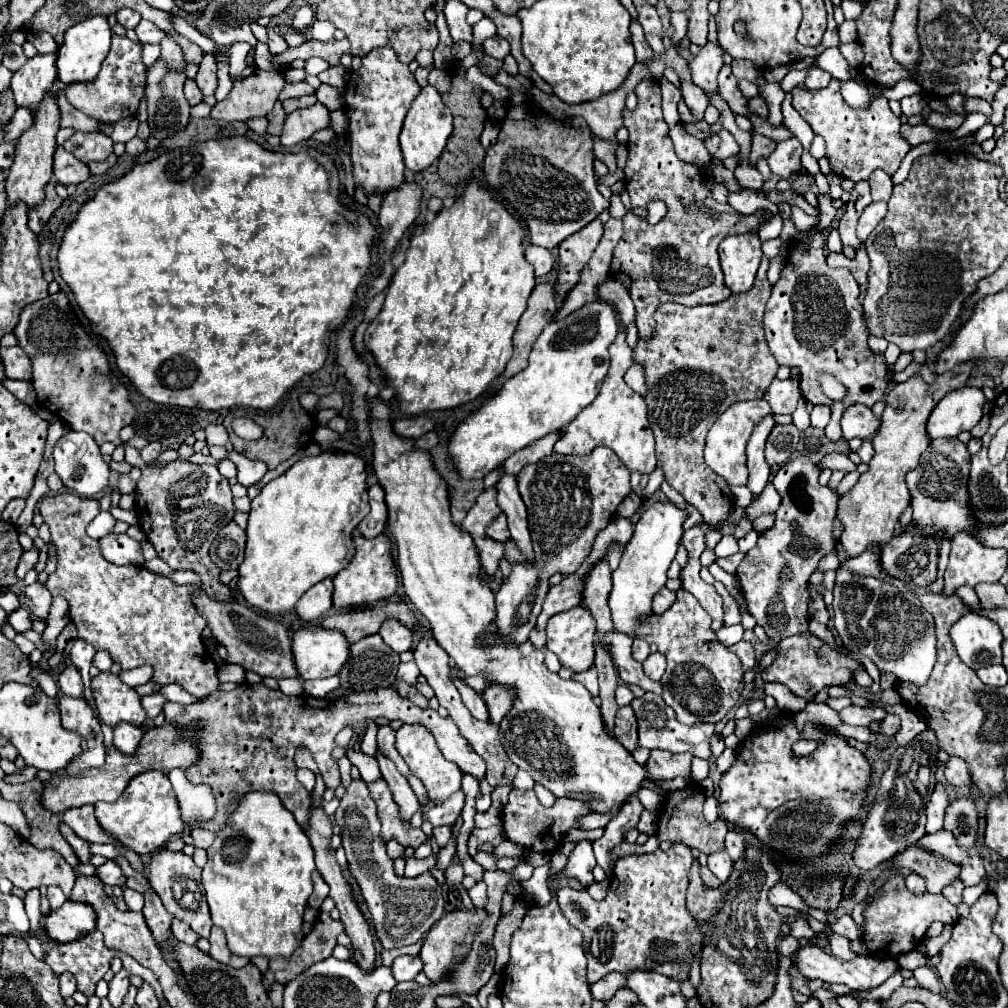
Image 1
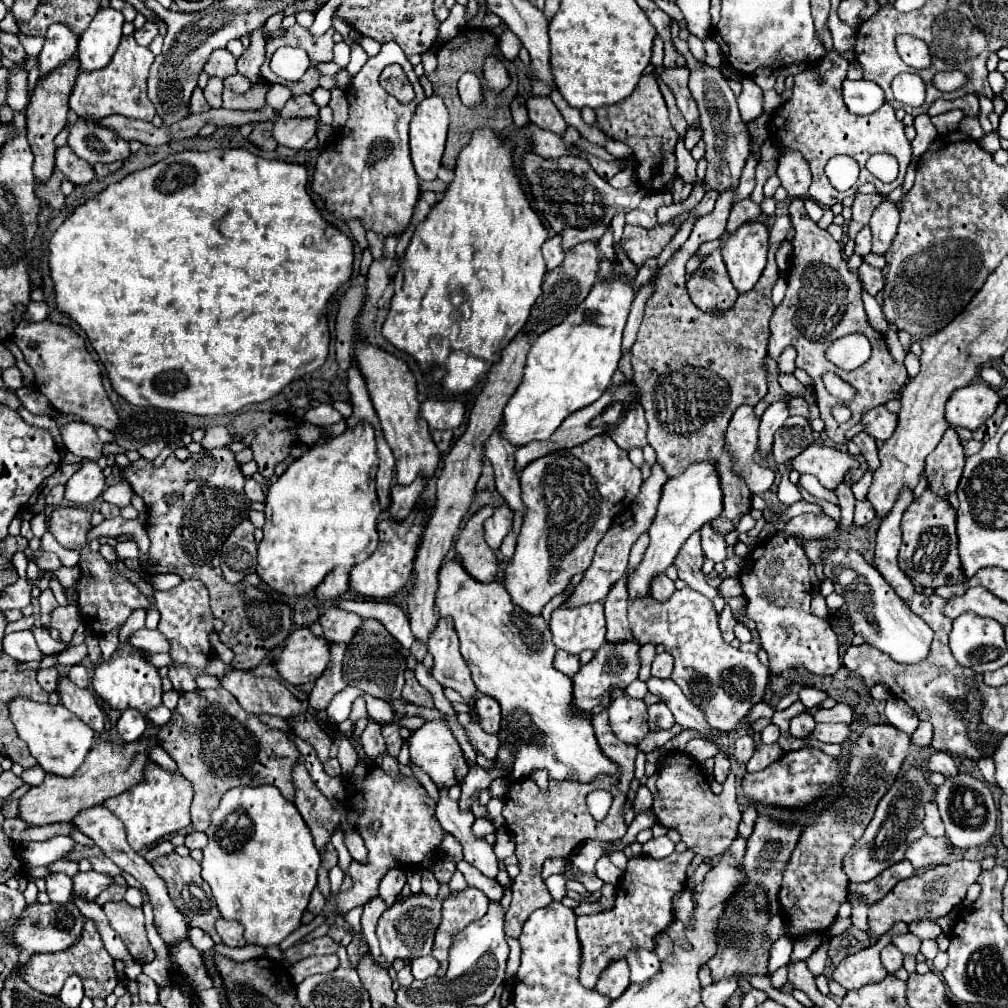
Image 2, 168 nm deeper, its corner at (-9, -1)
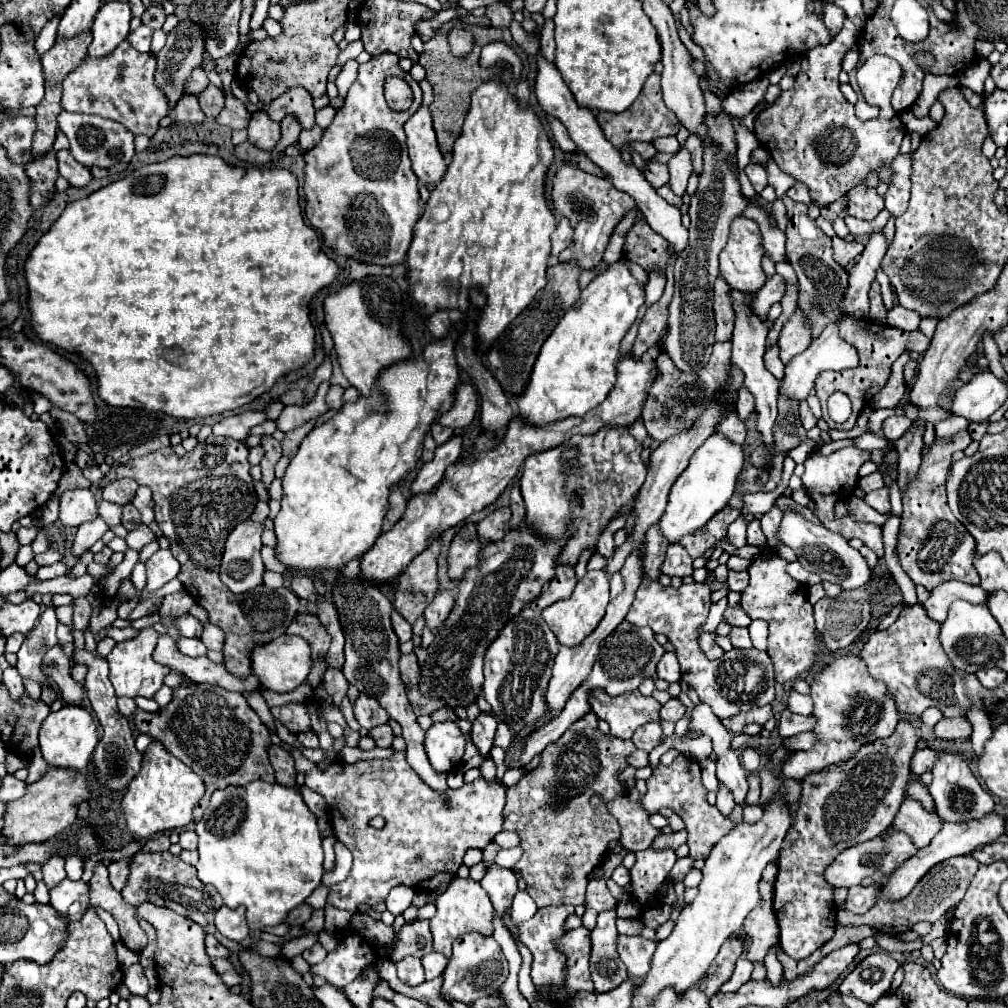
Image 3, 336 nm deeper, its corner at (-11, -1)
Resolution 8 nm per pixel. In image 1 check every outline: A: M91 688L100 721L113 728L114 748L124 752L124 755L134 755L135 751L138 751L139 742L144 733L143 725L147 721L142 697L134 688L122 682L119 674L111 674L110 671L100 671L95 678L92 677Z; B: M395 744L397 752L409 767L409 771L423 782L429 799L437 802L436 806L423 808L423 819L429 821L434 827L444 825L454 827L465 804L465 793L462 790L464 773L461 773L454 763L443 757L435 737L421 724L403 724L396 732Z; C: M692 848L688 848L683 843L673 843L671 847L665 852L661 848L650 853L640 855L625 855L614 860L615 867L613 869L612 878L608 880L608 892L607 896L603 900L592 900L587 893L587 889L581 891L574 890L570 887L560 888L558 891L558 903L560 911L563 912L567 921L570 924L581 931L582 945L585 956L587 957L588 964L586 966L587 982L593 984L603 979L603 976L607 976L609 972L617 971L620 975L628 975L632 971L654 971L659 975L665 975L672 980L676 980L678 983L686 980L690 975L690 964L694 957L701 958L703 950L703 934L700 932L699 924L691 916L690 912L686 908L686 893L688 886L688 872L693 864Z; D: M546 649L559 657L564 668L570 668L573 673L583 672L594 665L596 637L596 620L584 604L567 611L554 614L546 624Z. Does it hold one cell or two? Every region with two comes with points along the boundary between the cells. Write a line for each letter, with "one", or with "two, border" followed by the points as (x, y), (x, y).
A: two, border (112, 727), (119, 722), (134, 723), (142, 727)
B: two, border (461, 789), (455, 791), (440, 803), (437, 803)
C: one
D: one

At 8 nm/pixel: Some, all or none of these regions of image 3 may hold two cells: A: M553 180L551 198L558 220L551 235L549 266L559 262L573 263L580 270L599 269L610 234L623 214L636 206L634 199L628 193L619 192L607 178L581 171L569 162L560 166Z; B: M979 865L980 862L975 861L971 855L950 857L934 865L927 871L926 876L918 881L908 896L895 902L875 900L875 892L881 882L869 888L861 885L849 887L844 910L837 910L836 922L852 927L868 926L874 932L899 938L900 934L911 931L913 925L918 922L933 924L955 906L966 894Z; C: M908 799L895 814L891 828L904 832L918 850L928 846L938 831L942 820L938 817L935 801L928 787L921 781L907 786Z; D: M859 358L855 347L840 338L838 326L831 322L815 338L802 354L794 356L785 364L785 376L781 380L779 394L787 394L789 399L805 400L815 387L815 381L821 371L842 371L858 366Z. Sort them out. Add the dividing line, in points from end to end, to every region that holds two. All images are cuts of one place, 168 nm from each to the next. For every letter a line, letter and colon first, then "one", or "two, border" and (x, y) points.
A: two, border (558, 218), (566, 218), (574, 231), (570, 243), (558, 254), (558, 261)
B: two, border (877, 900), (868, 910), (862, 913), (844, 910)
C: two, border (909, 798), (915, 800), (926, 811), (936, 814)
D: one

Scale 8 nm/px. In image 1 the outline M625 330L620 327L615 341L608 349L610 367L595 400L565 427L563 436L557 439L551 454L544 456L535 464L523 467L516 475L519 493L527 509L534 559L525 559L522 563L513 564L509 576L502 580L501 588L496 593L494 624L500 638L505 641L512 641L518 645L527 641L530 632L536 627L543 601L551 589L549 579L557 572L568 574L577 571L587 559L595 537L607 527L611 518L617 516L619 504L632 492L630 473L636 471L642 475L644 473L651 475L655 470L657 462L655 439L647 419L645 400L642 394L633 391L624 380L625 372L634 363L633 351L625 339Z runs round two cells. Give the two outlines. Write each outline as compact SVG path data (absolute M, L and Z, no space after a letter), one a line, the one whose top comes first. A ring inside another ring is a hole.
M622 326L620 327L615 341L608 349L610 367L603 379L599 394L591 405L586 406L577 418L565 427L563 436L555 442L554 451L559 455L586 456L595 447L607 446L615 452L616 456L619 456L630 473L636 471L642 475L644 473L651 475L657 462L655 439L647 419L647 407L643 395L633 391L624 380L625 372L634 363L633 351L625 339L625 330Z
M607 446L595 447L586 456L559 455L553 451L535 462L529 464L516 475L519 493L527 509L528 528L531 535L534 559L525 559L522 563L513 564L507 578L502 580L496 593L495 627L500 638L522 644L529 638L530 632L536 627L537 618L543 606L543 601L551 586L549 579L557 572L562 574L578 570L587 559L593 541L598 533L607 527L611 518L616 517L619 504L632 492L630 471L619 456Z

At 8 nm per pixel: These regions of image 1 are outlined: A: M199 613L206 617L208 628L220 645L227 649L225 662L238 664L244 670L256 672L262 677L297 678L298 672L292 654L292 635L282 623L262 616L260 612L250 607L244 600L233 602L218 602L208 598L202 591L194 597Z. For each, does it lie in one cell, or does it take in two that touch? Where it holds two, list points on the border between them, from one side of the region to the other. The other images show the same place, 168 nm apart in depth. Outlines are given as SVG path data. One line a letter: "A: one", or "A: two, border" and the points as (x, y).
A: one

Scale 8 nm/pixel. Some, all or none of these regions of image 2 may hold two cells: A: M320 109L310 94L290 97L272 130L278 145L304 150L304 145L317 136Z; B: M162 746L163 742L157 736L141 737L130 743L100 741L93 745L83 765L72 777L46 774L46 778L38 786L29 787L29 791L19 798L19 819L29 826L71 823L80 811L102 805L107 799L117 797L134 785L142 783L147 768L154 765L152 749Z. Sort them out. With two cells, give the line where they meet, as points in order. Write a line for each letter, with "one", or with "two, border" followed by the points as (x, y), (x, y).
A: two, border (280, 117), (314, 116), (317, 118)
B: one

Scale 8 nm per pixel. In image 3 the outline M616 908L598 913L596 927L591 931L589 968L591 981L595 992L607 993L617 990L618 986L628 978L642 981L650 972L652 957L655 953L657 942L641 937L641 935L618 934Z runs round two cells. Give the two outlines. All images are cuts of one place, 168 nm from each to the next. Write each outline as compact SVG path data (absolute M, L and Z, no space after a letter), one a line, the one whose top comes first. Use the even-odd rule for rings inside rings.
M616 908L598 913L596 927L591 931L589 968L595 992L607 993L617 990L629 978L626 965L619 960L615 948L618 937Z
M618 934L615 938L615 948L618 950L619 960L627 967L629 978L639 981L646 978L657 944L656 941L641 937L639 934Z

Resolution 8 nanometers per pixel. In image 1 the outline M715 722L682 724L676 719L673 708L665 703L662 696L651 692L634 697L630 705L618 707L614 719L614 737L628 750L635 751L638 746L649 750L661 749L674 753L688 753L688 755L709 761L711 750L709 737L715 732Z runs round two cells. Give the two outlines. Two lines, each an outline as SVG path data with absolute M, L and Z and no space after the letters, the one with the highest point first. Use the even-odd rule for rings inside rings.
M651 692L642 694L639 698L634 697L630 707L637 719L638 746L643 746L651 751L661 749L674 753L688 753L688 755L703 758L706 761L711 758L709 737L715 732L715 722L682 724L682 722L677 721L675 711L665 703L662 696L657 696Z
M630 705L617 708L614 719L614 737L629 753L638 747L638 724Z

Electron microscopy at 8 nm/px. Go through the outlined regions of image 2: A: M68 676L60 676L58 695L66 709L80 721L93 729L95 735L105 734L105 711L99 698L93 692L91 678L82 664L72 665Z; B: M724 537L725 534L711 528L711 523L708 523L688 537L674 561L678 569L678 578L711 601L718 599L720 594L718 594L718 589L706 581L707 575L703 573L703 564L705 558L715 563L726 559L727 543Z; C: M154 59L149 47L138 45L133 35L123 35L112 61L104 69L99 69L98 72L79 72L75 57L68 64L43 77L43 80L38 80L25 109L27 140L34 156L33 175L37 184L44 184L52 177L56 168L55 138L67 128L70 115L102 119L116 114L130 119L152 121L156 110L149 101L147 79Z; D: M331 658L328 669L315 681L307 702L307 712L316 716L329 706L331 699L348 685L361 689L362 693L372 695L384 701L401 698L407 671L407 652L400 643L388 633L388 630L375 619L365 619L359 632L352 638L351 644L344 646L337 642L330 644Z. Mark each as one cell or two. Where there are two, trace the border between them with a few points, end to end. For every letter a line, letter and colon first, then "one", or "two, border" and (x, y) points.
A: two, border (68, 676), (67, 678), (78, 686), (89, 687)
B: two, border (700, 530), (701, 549), (705, 557)
C: two, border (79, 72), (69, 94), (68, 104), (72, 114)
D: two, border (347, 646), (341, 665), (342, 677), (346, 686)

